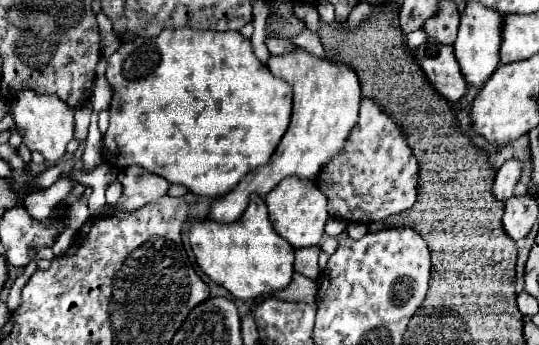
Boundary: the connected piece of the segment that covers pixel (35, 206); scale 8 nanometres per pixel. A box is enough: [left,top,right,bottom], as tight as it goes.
[24,179,74,222]

